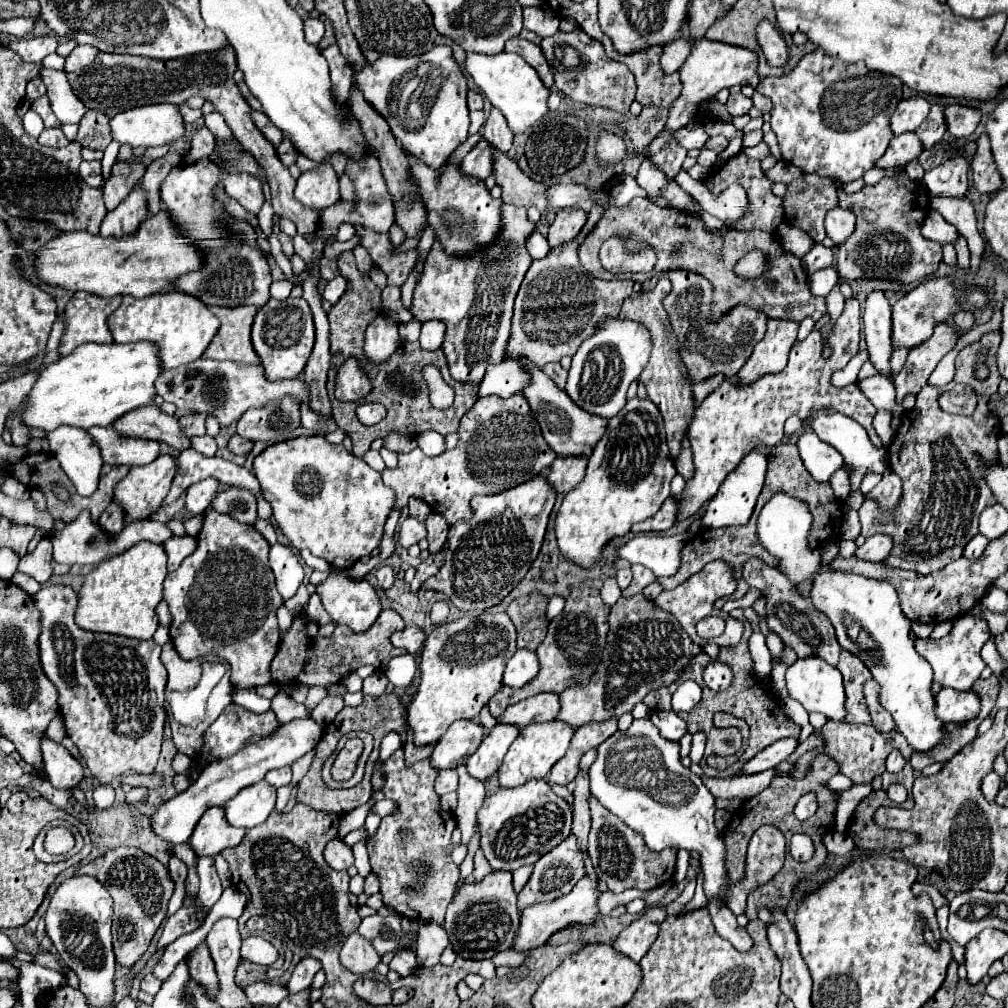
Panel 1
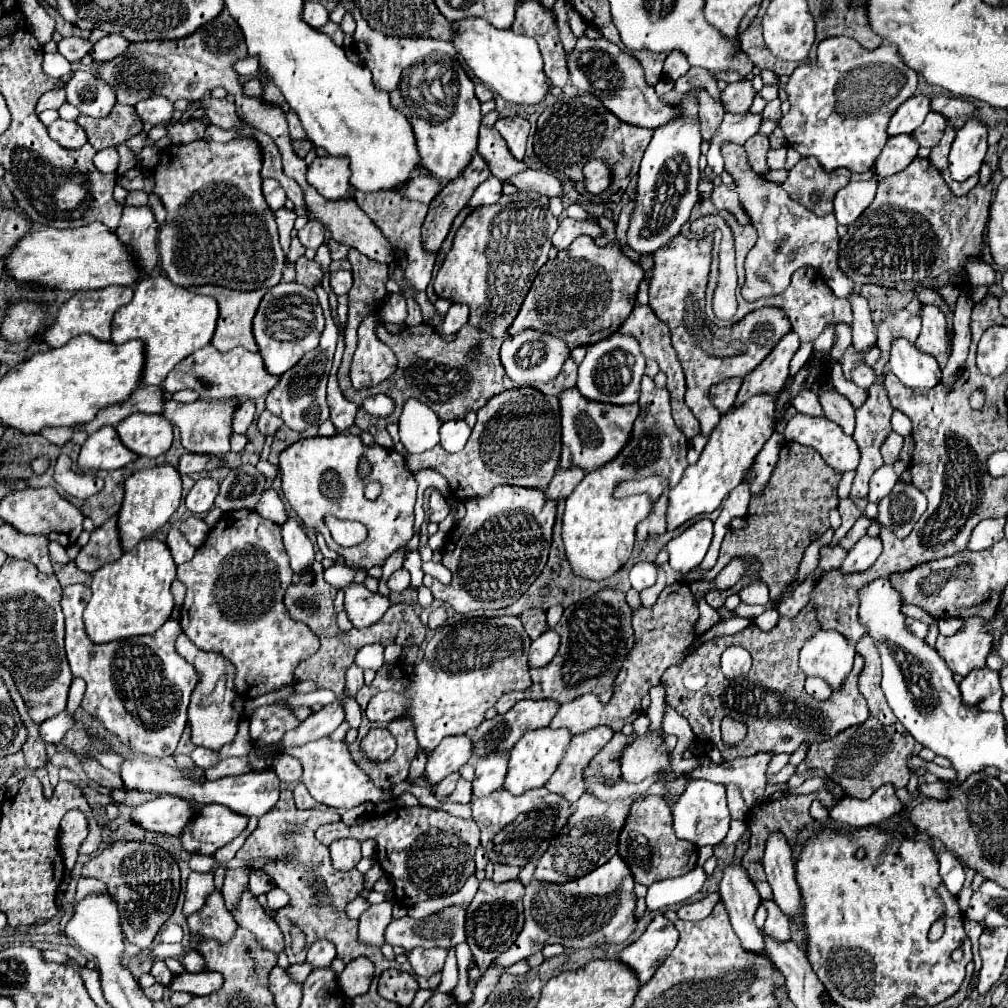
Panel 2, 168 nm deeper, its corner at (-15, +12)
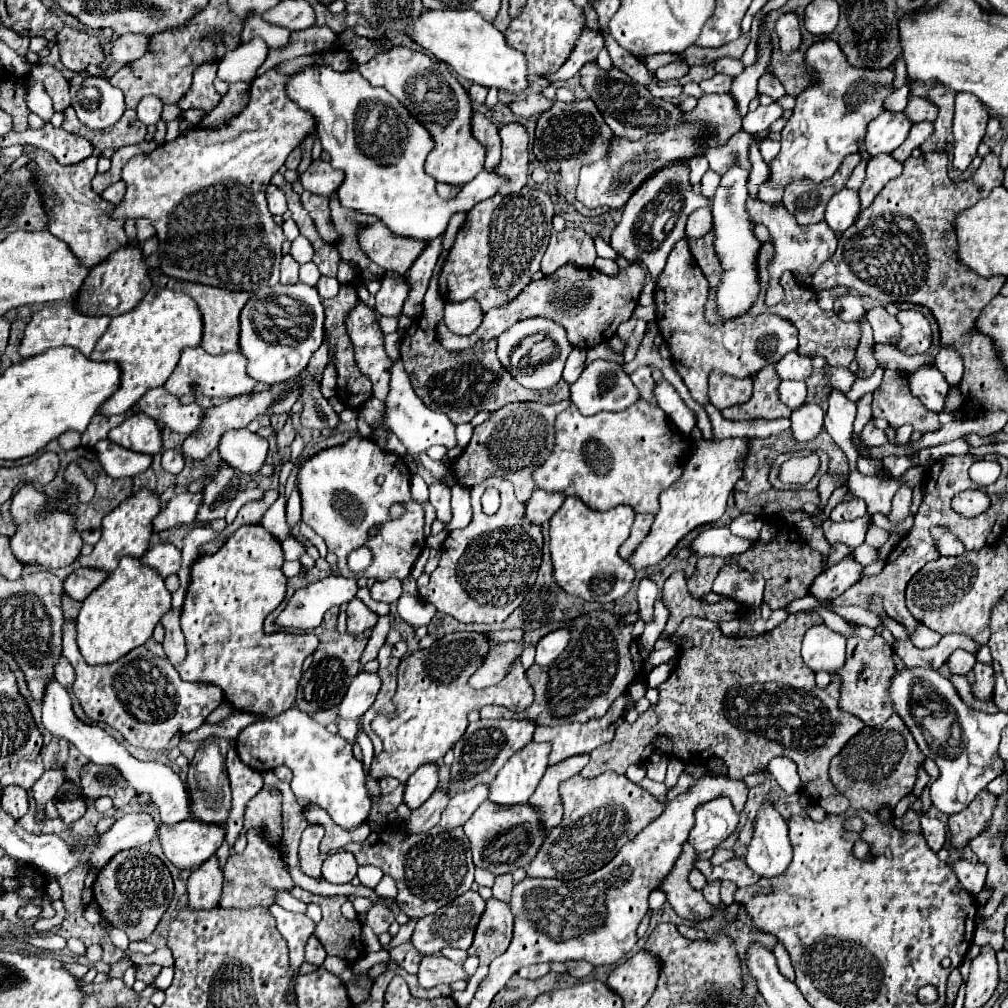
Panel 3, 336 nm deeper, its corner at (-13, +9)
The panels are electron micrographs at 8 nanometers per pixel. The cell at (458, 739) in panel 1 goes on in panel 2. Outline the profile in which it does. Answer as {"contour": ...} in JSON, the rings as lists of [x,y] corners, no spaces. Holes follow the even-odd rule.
{"contour":[[[469,735],[445,737],[437,745],[437,749],[431,751],[427,757],[427,767],[425,767],[427,781],[433,781],[433,785],[437,785],[449,773],[459,771],[473,757],[471,745],[473,741]]]}

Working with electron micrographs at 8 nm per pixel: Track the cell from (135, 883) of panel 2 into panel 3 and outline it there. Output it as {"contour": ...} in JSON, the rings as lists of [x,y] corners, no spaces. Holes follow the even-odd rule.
{"contour":[[[143,850],[119,852],[99,872],[93,884],[93,898],[99,904],[101,914],[115,926],[127,932],[129,940],[145,940],[155,930],[163,912],[173,898],[173,880],[167,866],[153,854]]]}

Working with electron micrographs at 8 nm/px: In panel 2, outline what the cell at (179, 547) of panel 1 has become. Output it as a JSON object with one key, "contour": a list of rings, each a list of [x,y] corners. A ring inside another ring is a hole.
{"contour":[[[173,527],[173,529],[169,531],[169,535],[167,535],[167,545],[169,545],[169,549],[171,549],[173,559],[175,559],[177,565],[189,561],[189,559],[195,555],[195,551],[197,551],[197,547],[193,547],[191,543],[187,543],[187,539],[183,537],[183,533],[181,533],[177,527]]]}

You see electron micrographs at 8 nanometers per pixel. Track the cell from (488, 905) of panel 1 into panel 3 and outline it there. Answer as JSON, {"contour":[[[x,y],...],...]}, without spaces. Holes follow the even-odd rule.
{"contour":[[[495,898],[487,900],[487,910],[477,926],[475,940],[467,950],[471,956],[477,956],[481,964],[473,974],[473,978],[469,980],[467,990],[453,992],[453,998],[459,1006],[467,1006],[473,1000],[479,984],[489,974],[489,964],[509,948],[511,936],[513,936],[513,914],[509,904]]]}

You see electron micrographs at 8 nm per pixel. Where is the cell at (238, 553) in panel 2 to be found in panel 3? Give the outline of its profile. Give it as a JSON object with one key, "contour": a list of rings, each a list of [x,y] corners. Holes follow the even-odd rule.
{"contour":[[[259,524],[241,526],[213,556],[201,556],[191,568],[191,584],[185,594],[181,630],[185,634],[187,656],[175,668],[187,682],[203,682],[221,688],[225,702],[235,710],[273,718],[293,706],[303,660],[315,652],[319,640],[315,634],[263,632],[263,620],[285,600],[287,578],[281,572],[281,544]]]}

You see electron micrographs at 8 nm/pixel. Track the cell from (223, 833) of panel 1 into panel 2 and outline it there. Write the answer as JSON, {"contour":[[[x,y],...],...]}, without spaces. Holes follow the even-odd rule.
{"contour":[[[205,805],[199,809],[197,817],[193,817],[187,829],[183,829],[183,849],[189,853],[213,855],[219,847],[241,835],[247,823],[247,817],[233,813],[225,805]]]}

